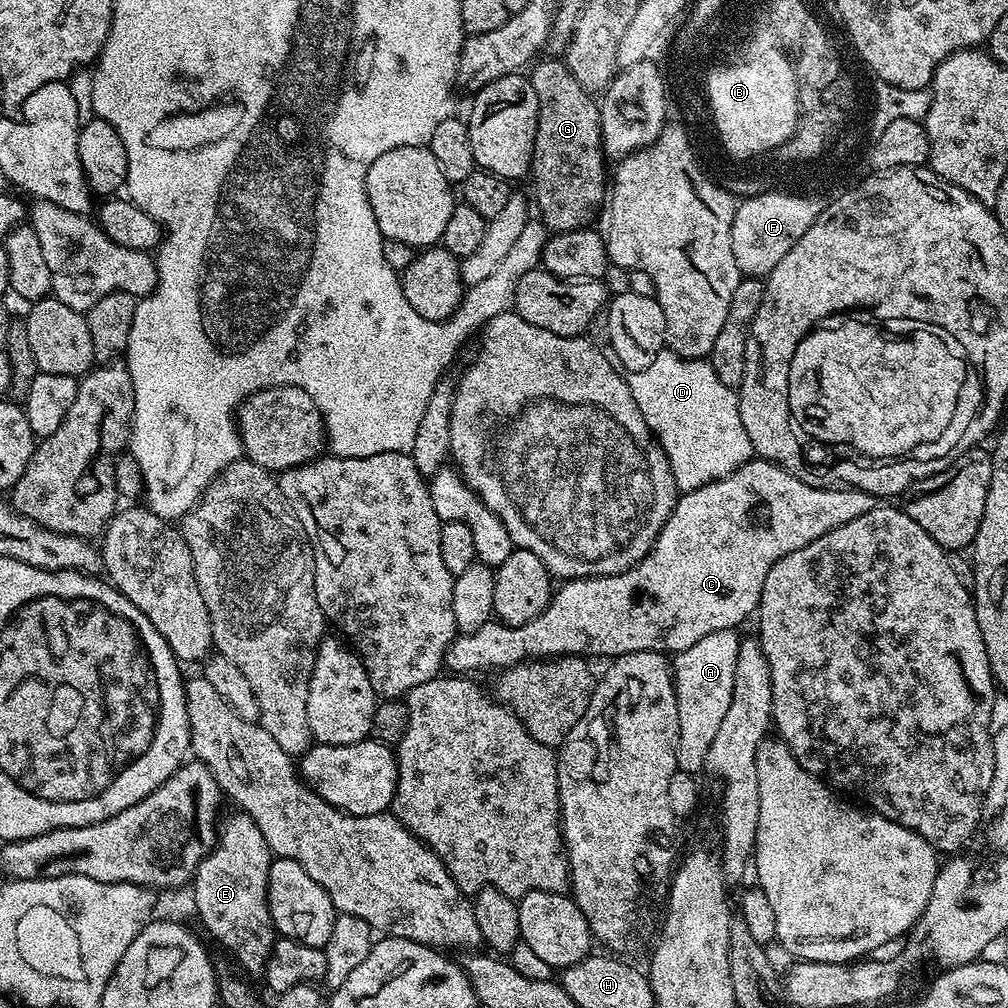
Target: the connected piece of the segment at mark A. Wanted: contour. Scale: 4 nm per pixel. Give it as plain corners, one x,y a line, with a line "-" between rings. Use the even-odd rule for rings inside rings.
735,629
715,631
673,657
675,696
678,698
676,766
679,771
696,774
705,767
710,744
733,701
740,642
741,637

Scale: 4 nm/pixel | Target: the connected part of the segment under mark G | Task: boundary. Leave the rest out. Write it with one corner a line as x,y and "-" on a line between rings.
548,58
552,60
537,59
535,63
531,65
532,72
530,71
530,79
534,86
534,94
538,98
540,103
540,109
538,110
538,130
536,131
536,137
534,138
534,154
532,155
532,166
530,169
530,181
532,180
532,188
536,191
536,204
534,200
534,208
538,213
539,219
549,228
553,233
557,232
569,232
575,228
585,227
589,223
588,220
596,212
596,207
603,205
606,200
606,176
604,180
604,163
606,163
606,157
604,155
604,147
602,146
602,130
600,129
600,110
597,101
593,99
590,93
579,84
574,74
565,64
565,61
560,58

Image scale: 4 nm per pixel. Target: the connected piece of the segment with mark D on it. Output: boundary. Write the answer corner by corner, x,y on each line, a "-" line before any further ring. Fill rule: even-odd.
663,350
648,369
629,372
626,379
634,394
634,402
638,402
638,410
642,410
646,426
668,456
672,481
681,493
698,490
710,482
726,478
735,468
748,463
753,450
746,426
742,426
740,397
734,389
720,381
707,359
683,360
675,352

